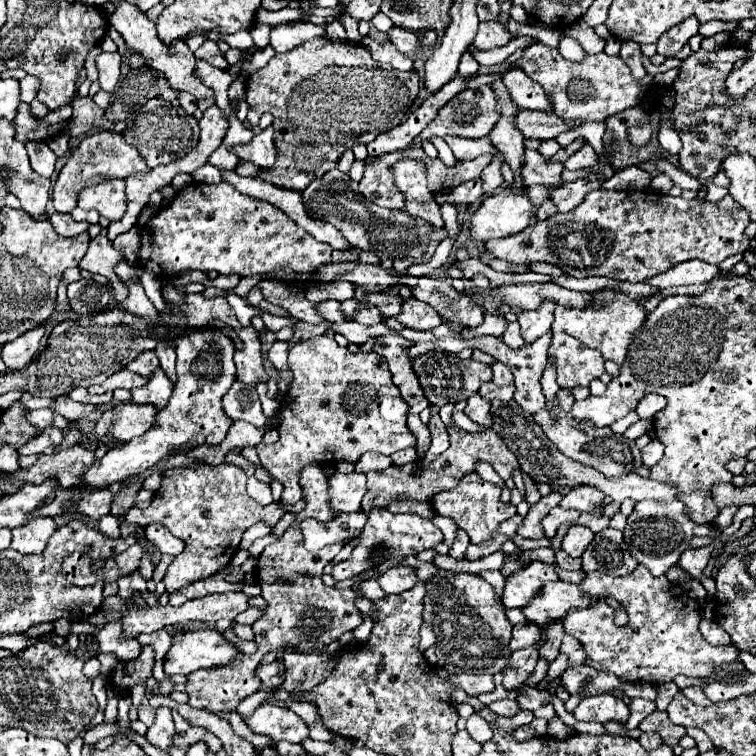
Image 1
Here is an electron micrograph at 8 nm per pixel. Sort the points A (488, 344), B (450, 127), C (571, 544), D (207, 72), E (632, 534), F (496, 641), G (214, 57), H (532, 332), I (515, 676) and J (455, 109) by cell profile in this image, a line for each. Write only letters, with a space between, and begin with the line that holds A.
A
B J
C
D
E
F
G
H
I

